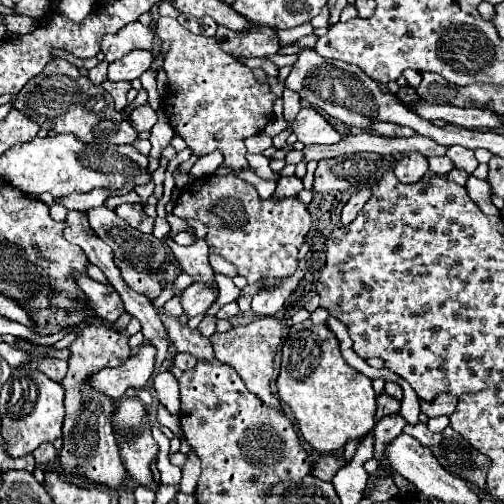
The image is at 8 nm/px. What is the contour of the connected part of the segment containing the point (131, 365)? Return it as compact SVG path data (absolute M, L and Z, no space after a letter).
M143 344L141 350L131 356L125 364L119 368L103 368L95 376L89 378L89 386L99 390L101 394L111 396L113 400L119 400L125 396L129 388L145 388L149 378L155 372L155 360L157 360L157 350L151 344Z

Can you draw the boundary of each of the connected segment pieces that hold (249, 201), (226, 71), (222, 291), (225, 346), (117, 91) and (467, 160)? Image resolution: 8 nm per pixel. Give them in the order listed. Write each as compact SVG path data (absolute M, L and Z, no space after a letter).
M213 174L193 180L181 190L173 214L179 218L201 220L209 228L205 238L207 244L219 256L233 262L239 276L245 276L249 284L261 280L265 288L277 286L285 276L297 270L297 254L311 228L309 210L297 196L261 200L253 184L233 174Z
M159 18L155 34L161 42L169 42L163 70L167 74L167 94L163 110L171 120L173 130L187 142L195 156L221 150L225 166L241 168L245 160L245 138L263 132L273 116L275 94L267 82L253 76L251 68L223 52L215 38L191 34L175 18Z
M215 273L215 280L218 285L219 296L211 308L207 310L205 316L215 316L221 306L236 301L239 297L240 289L235 286L231 278L220 273Z
M259 318L247 326L241 328L233 328L225 334L215 332L211 336L213 342L213 350L215 350L215 358L219 362L225 362L227 366L235 368L237 374L241 376L241 380L247 384L249 392L253 392L255 396L259 396L265 404L269 404L271 408L281 408L279 400L271 394L269 382L273 376L273 358L277 352L277 346L281 342L281 326L275 318Z
M105 80L101 86L113 96L117 110L123 110L123 106L125 106L125 96L127 96L127 92L131 90L131 82L111 82L111 80Z
M451 146L451 148L447 150L447 156L455 162L455 168L461 168L461 170L465 170L465 172L469 172L469 174L479 166L479 162L477 162L475 156L473 156L473 150L469 150L469 148Z

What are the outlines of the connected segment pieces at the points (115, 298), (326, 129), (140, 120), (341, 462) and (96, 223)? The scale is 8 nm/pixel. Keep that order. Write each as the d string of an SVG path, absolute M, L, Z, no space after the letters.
M73 272L75 284L81 288L85 298L89 300L89 308L107 322L117 322L119 316L125 312L125 306L121 302L121 296L115 292L115 288L91 280L87 274Z
M315 108L299 110L293 122L293 134L305 146L307 144L335 144L341 140L341 134Z
M145 104L145 106L137 106L131 110L131 118L133 118L133 126L137 128L137 132L143 132L143 130L151 130L157 122L157 112Z
M323 454L321 458L317 458L313 462L313 468L311 468L311 474L323 482L331 482L333 476L337 474L339 468L343 468L347 464L345 458L339 458L339 456L331 456L331 454Z
M109 206L91 208L91 210L87 210L87 216L89 216L89 226L93 228L93 232L97 232L97 236L113 248L117 258L129 260L129 264L133 264L139 272L147 272L147 274L159 274L161 272L161 266L169 258L169 248L163 240L155 238L153 234L141 234L139 230L131 228L123 218L119 218L115 214L115 208L109 208Z

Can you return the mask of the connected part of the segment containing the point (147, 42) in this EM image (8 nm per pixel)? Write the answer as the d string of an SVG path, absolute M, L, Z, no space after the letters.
M133 22L127 24L125 28L121 28L115 36L105 36L103 40L103 54L107 58L107 62L115 62L119 58L123 58L125 54L129 54L131 50L151 50L153 48L153 30L143 26L141 22Z

